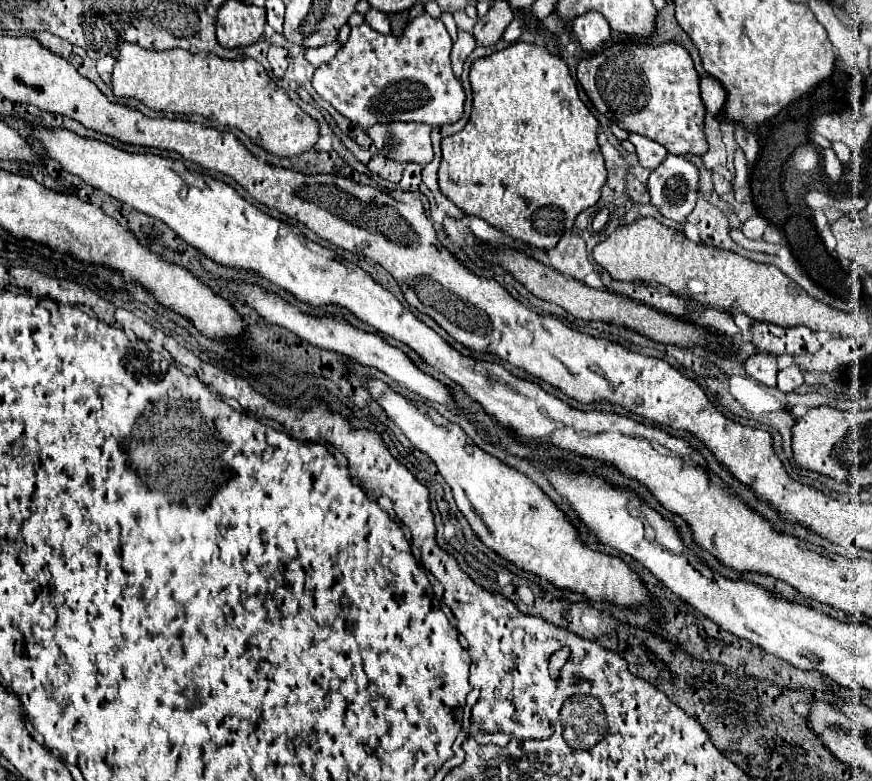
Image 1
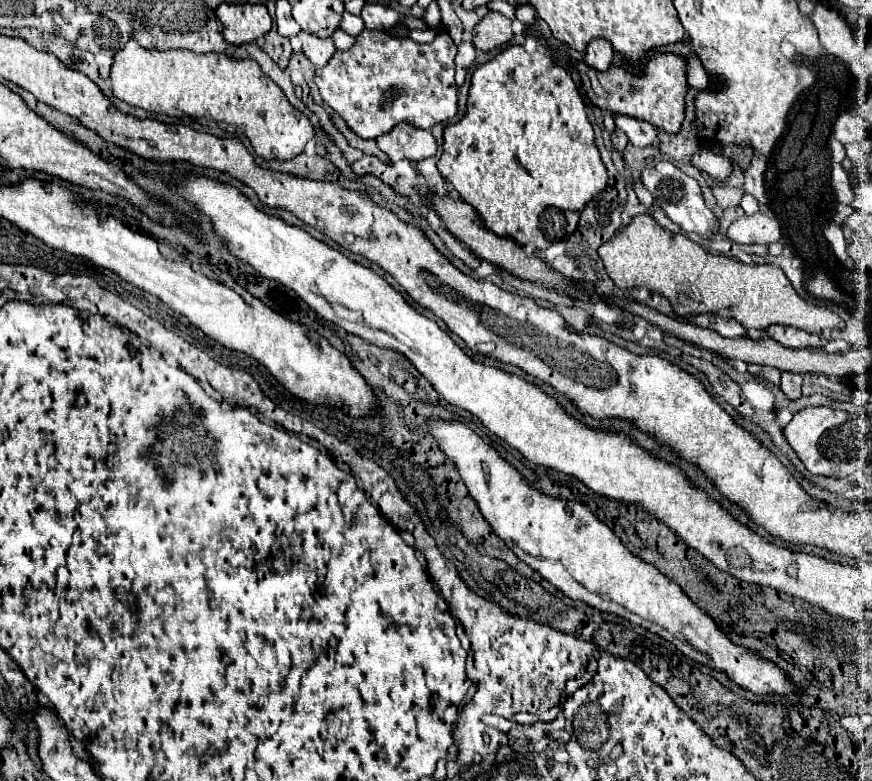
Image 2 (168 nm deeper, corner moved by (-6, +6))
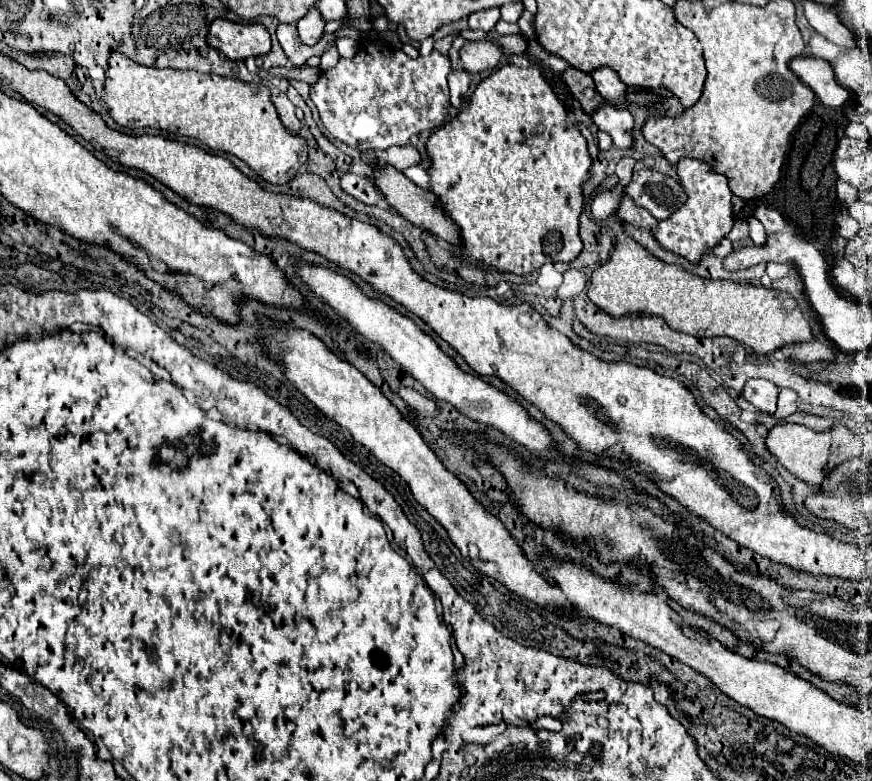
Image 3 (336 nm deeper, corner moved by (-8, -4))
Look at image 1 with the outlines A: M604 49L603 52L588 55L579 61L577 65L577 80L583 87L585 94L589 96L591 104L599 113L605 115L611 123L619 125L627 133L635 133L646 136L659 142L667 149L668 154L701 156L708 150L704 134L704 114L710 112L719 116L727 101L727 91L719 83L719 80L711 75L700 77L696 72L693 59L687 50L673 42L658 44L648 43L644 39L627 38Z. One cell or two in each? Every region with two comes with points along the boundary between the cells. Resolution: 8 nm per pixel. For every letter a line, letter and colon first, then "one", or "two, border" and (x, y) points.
A: two, border (700, 77), (700, 97), (706, 110)

